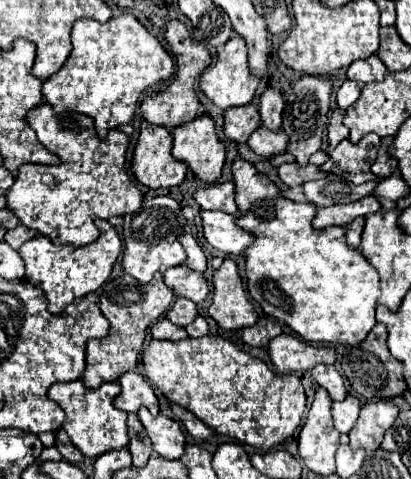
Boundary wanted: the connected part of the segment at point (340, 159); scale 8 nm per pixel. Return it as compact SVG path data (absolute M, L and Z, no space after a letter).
M367 134L363 140L359 140L359 144L353 144L349 138L345 138L329 152L329 160L321 166L321 170L339 174L353 184L363 184L367 180L379 182L381 178L371 172L371 164L377 158L379 144L381 138L375 134Z

